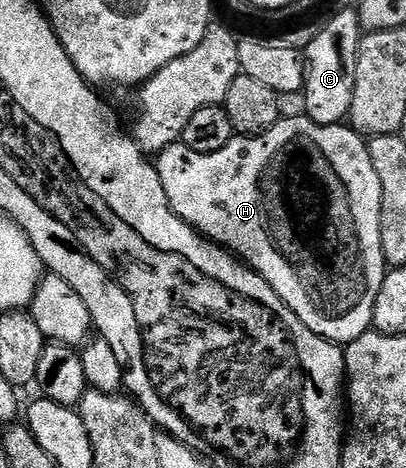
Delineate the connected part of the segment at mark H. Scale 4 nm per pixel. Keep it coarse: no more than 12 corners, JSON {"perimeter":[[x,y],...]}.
{"perimeter":[[282,117],[155,159],[174,213],[319,337],[373,325],[381,186]]}

